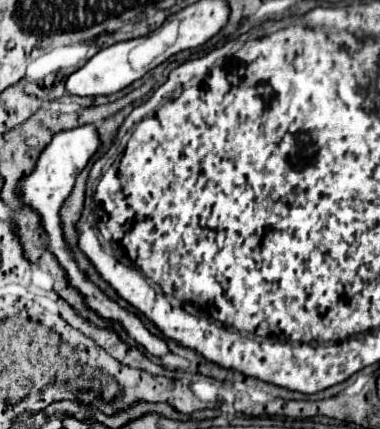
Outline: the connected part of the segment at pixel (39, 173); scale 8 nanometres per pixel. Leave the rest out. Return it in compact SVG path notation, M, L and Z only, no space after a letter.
M89 123L89 125L83 125L83 127L75 127L75 129L69 129L69 131L59 131L53 137L53 141L47 145L47 149L41 153L35 171L21 181L21 199L23 199L23 203L27 203L29 207L33 207L41 215L41 227L43 227L43 231L47 235L51 235L51 251L55 251L59 263L63 263L63 269L67 273L69 283L83 293L87 305L91 309L95 309L101 317L119 321L127 329L127 333L137 343L141 343L151 355L163 357L163 355L171 353L169 347L167 347L167 343L161 337L149 333L137 315L133 315L127 309L123 309L121 305L113 303L113 299L109 299L95 283L91 283L87 279L87 275L79 269L79 265L77 265L77 261L75 261L75 257L73 257L73 253L71 253L71 249L69 249L69 245L65 241L65 235L63 235L63 225L61 225L61 215L59 215L61 205L69 197L69 193L71 193L71 189L75 185L77 175L85 169L85 165L99 151L99 147L101 147L101 139L99 139L99 131L97 131L97 125L95 123Z

